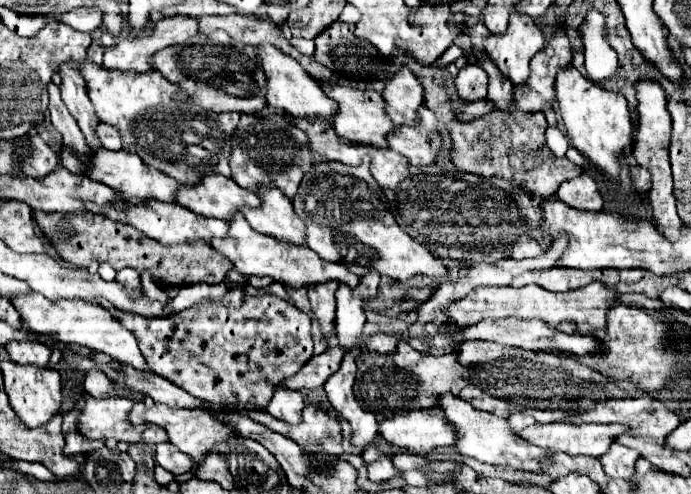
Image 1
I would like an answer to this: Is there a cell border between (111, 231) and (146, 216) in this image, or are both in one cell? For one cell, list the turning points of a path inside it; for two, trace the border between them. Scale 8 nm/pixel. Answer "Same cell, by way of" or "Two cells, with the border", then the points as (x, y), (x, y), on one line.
Two cells, with the border (98, 211), (113, 220), (113, 222), (128, 224), (136, 228), (139, 232), (149, 236), (149, 238), (158, 240), (158, 243), (175, 244)

